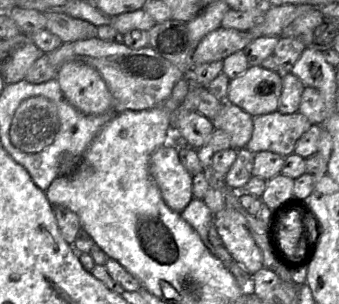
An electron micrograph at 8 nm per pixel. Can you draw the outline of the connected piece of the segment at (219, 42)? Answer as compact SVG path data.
M221 26L200 41L193 54L193 66L223 61L227 56L243 50L252 40L249 31L226 29Z

